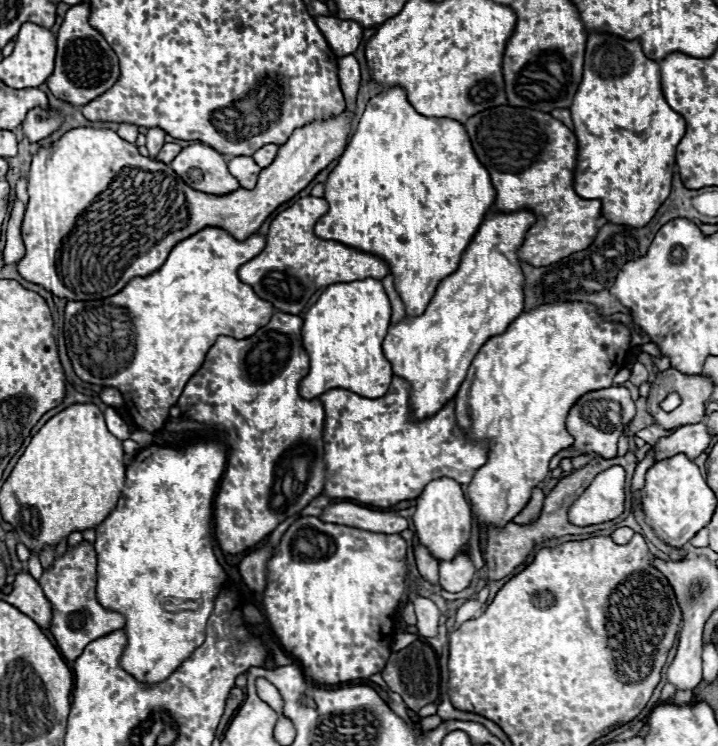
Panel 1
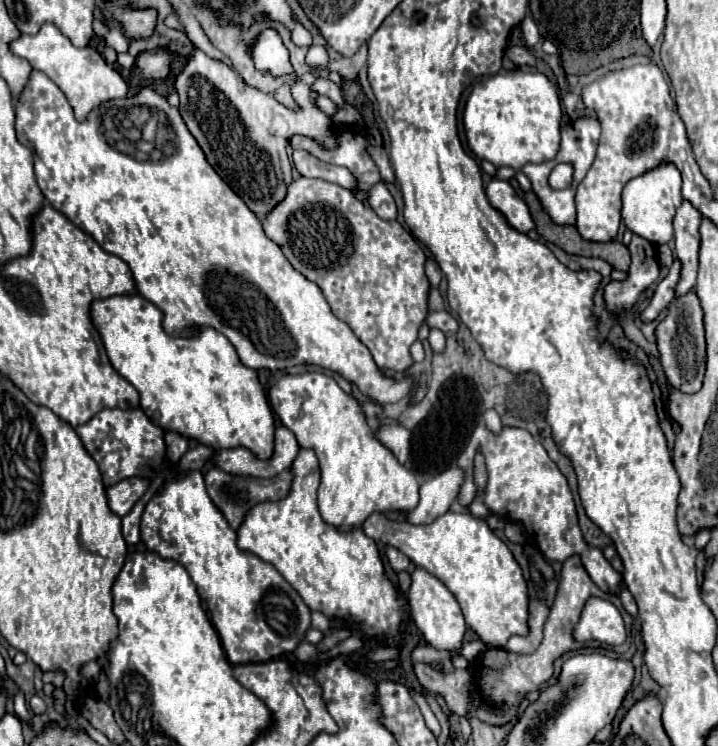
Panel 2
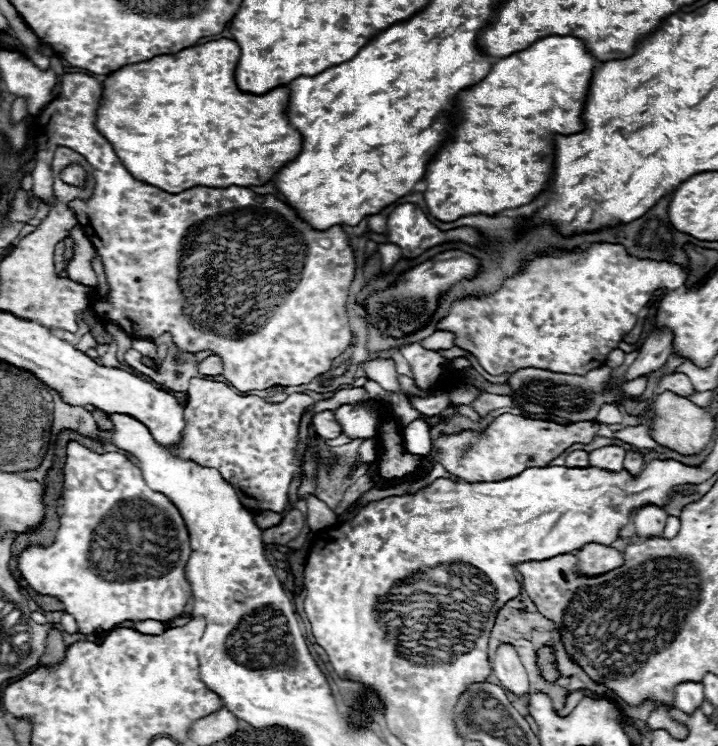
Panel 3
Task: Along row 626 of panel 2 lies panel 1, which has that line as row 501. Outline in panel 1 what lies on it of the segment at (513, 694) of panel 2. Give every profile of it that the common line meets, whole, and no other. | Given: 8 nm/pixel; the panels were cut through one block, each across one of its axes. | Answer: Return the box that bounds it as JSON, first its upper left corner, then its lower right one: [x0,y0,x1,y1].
[482,452,636,582]

